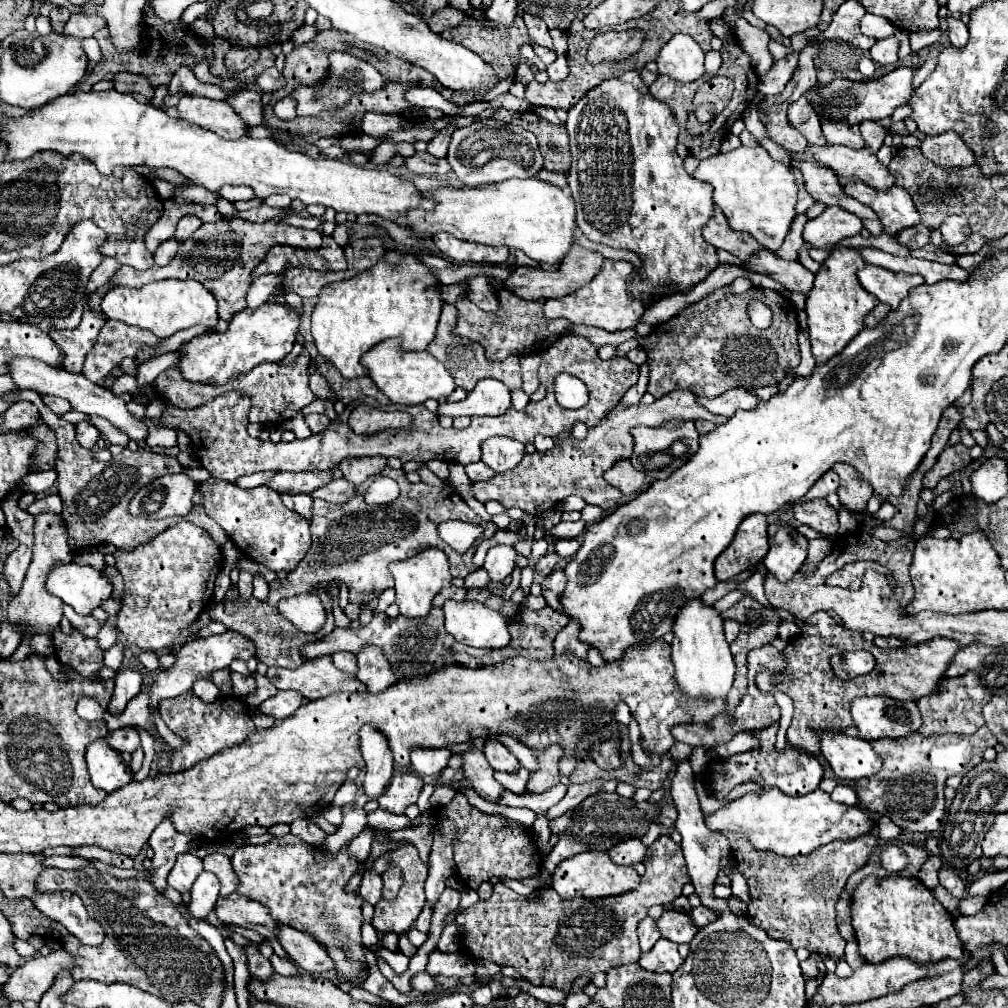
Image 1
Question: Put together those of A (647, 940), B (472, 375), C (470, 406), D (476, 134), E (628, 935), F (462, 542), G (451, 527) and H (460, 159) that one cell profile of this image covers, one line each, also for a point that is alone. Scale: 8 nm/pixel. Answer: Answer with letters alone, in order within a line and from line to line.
A
B
C
D H
E
F G

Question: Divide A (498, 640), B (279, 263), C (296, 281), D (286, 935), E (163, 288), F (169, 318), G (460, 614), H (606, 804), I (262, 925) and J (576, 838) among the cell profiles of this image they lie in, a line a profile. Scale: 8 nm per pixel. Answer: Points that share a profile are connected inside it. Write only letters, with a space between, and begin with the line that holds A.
A G
B
C
D
E F
H J
I

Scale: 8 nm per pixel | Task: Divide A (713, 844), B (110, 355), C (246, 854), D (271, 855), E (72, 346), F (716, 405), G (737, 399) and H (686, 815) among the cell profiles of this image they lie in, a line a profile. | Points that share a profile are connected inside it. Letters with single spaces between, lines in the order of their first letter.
A H
B
C D
E
F G

